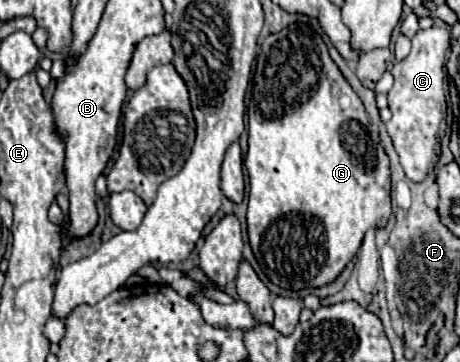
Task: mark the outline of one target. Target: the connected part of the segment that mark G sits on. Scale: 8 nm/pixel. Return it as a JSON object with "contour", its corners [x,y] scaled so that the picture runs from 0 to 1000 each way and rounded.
{"contour":[[[641,58],[641,64],[624,69],[620,80],[611,80],[607,91],[589,91],[576,102],[576,113],[567,124],[567,146],[559,157],[559,180],[554,180],[550,285],[541,290],[537,318],[541,318],[541,417],[533,434],[533,461],[541,472],[541,511],[546,511],[537,627],[541,627],[541,666],[546,666],[554,710],[563,721],[563,732],[572,738],[572,754],[607,793],[650,804],[663,793],[698,793],[707,782],[720,782],[746,749],[746,738],[772,710],[793,638],[841,616],[841,605],[850,594],[850,550],[846,550],[850,489],[846,489],[846,439],[841,439],[833,406],[802,384],[802,318],[798,318],[785,273],[776,268],[776,257],[763,246],[763,235],[754,229],[754,218],[746,213],[746,202],[720,163],[702,102],[672,64]]]}

